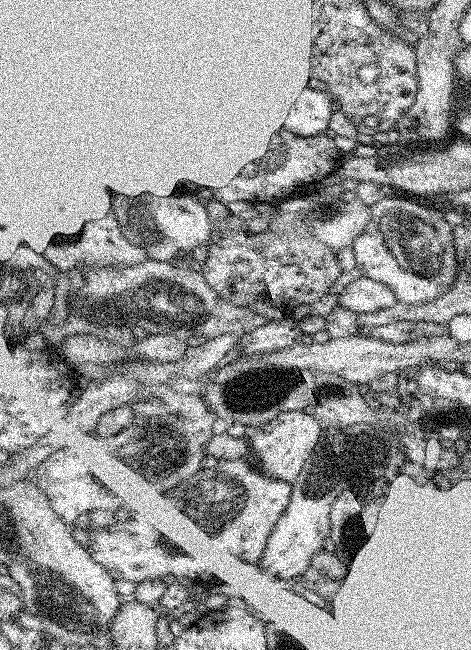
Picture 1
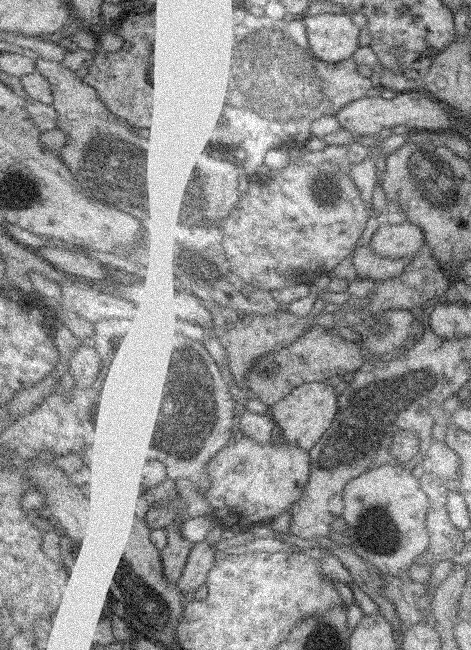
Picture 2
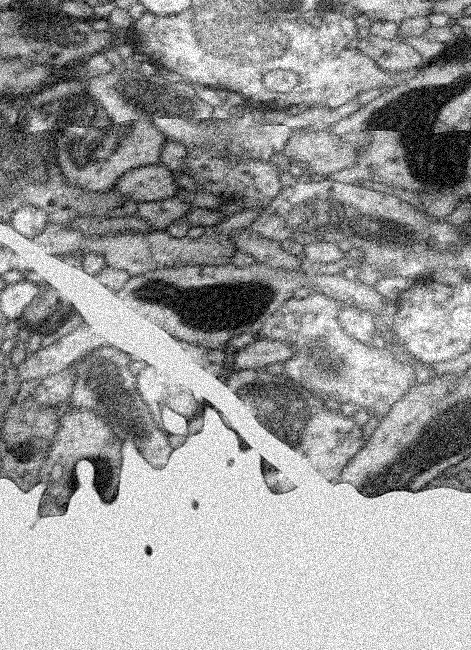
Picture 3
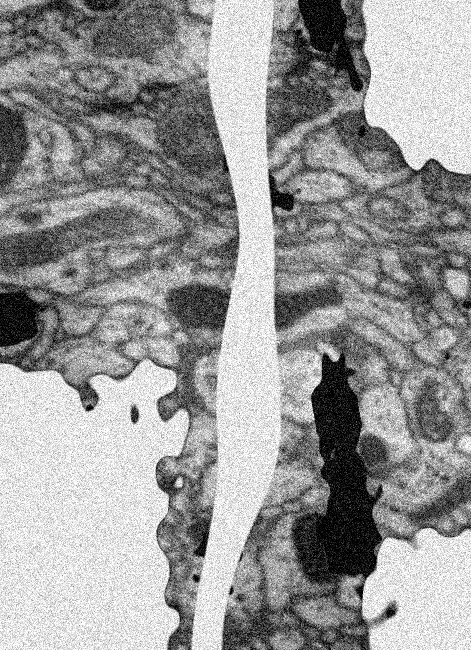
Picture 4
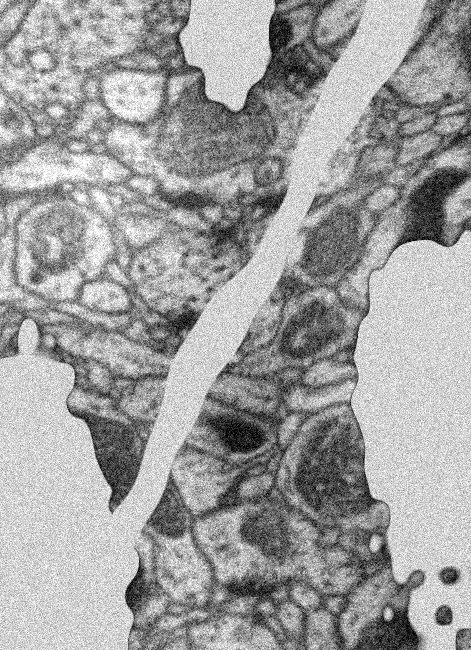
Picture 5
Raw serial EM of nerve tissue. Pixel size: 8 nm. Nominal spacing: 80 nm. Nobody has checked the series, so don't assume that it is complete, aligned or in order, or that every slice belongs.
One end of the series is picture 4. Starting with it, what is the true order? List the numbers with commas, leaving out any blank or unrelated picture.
4, 3, 1, 5, 2

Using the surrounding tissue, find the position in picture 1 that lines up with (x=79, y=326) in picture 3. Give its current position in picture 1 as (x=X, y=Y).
(x=392, y=412)

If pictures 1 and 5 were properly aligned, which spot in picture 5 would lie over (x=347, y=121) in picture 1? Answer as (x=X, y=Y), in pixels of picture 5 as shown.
(x=82, y=110)

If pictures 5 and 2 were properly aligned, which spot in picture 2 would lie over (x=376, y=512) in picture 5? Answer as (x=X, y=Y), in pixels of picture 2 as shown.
(x=86, y=428)

